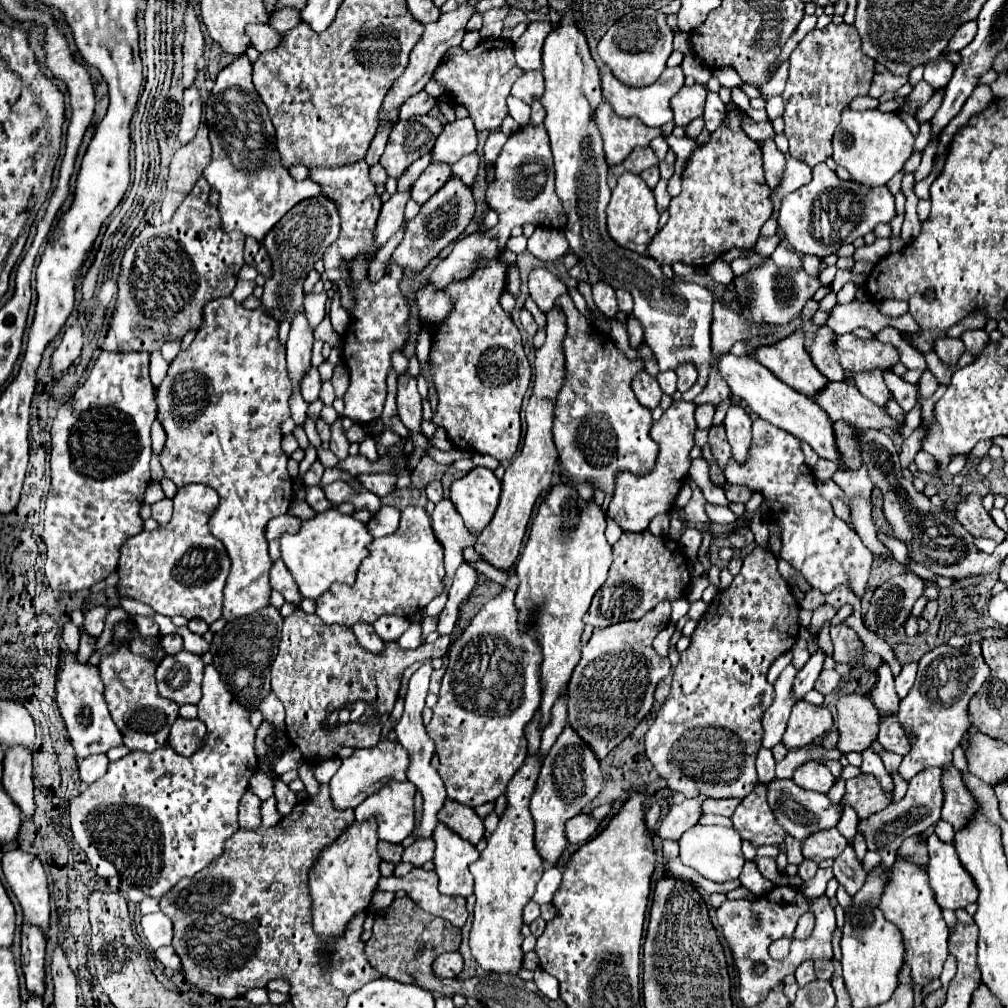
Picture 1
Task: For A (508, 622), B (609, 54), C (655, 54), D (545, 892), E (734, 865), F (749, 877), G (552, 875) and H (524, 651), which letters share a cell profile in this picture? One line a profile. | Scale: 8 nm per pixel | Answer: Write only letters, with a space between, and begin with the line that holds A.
A H
B C
D G
E
F

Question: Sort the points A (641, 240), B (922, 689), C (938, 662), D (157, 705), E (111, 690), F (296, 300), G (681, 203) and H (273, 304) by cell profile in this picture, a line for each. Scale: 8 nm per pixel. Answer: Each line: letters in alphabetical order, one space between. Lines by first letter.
A
B C
D E
F H
G

